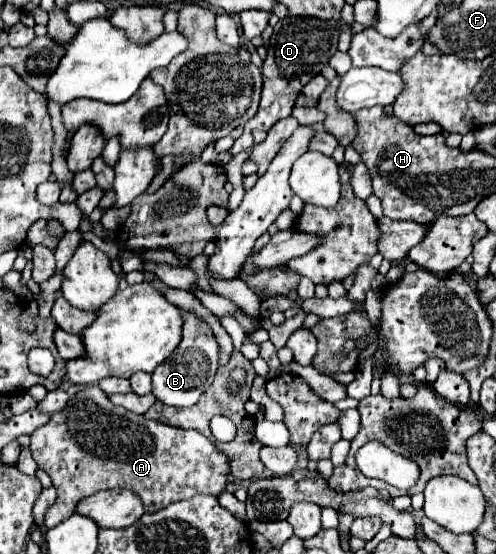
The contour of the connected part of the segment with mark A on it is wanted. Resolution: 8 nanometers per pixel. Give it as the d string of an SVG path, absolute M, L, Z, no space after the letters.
M87 386L79 390L67 402L65 410L51 416L47 424L43 424L31 434L31 444L35 444L35 462L41 470L45 470L51 476L53 486L57 490L57 500L45 514L47 528L53 528L59 522L67 520L75 512L75 504L79 500L101 490L125 486L141 498L145 512L157 512L169 506L171 502L187 500L197 494L221 494L225 490L229 474L227 458L203 434L199 434L197 430L185 430L155 420L147 420L145 416L133 414L121 406L113 406L99 386Z

